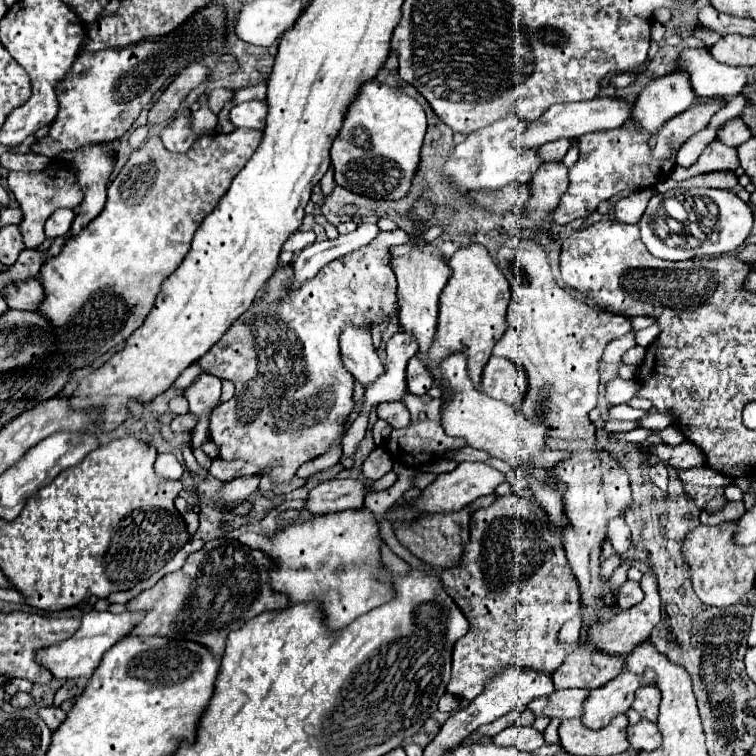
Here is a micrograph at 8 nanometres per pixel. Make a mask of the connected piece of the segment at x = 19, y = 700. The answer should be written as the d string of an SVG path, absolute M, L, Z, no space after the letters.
M18 692L12 696L12 706L14 708L32 708L34 706L34 698L26 692Z

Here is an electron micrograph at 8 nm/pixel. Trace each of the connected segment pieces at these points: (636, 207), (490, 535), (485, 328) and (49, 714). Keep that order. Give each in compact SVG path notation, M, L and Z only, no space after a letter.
M638 190L638 192L632 192L628 194L626 198L622 198L616 206L614 206L614 214L616 214L616 220L618 222L624 222L624 224L638 224L638 220L642 218L646 206L648 206L648 200L656 194L656 190Z
M516 494L498 496L492 506L474 512L474 518L470 518L470 542L460 562L440 572L446 592L458 602L470 622L468 634L454 646L452 678L446 686L446 692L456 698L472 702L486 688L488 680L508 666L524 666L552 674L562 664L562 658L574 650L574 644L564 646L556 636L562 624L580 612L578 586L568 568L560 532L554 534L546 526L530 524L530 514L542 514L542 510Z
M482 244L462 246L446 262L452 268L452 278L440 298L438 354L442 350L466 350L470 378L474 378L474 386L480 386L480 374L492 356L492 348L506 330L510 282Z
M44 708L44 710L38 710L38 714L52 732L56 732L60 728L60 724L64 722L64 718L66 718L66 714L60 708Z

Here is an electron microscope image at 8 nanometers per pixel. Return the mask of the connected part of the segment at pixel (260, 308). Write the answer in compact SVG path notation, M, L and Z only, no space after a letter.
M402 228L382 232L370 246L366 246L366 250L356 250L346 258L330 262L330 266L322 268L306 286L294 286L290 290L286 290L286 284L292 278L292 268L278 266L266 284L268 294L258 298L210 348L210 352L198 360L204 372L236 384L234 396L220 404L210 418L210 436L218 446L218 456L222 456L222 460L242 460L246 464L262 466L262 474L266 474L274 484L280 484L290 482L304 462L324 456L334 442L344 438L348 430L348 422L344 420L354 412L354 376L342 366L338 336L342 326L348 322L368 322L371 329L372 324L394 314L396 274L390 266L392 256L386 248L392 244L404 244L402 240L410 240L410 236L412 234Z

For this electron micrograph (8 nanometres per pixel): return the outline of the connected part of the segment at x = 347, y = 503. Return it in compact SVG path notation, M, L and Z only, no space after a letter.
M330 480L320 482L310 490L306 508L312 514L326 514L338 510L358 510L364 506L364 496L368 494L368 486L360 480Z

